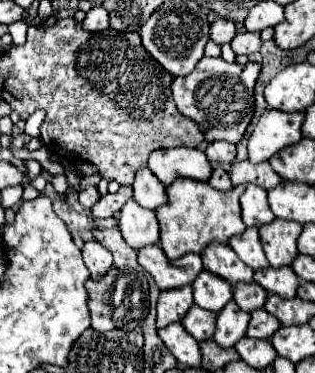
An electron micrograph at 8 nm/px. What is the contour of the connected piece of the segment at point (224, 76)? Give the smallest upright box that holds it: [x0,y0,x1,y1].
[171,58,259,144]

